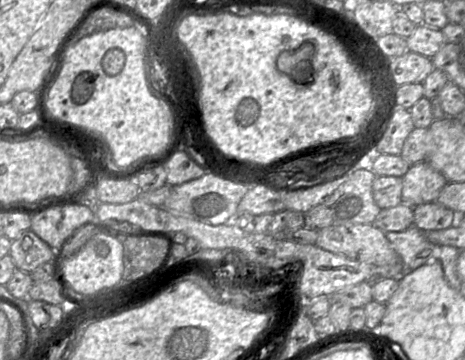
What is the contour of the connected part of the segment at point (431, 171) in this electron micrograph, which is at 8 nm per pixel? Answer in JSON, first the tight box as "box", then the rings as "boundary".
{"box":[402,161,447,207],"boundary":[[[427,161],[410,165],[402,177],[402,202],[412,207],[434,202],[447,183],[446,178]]]}

